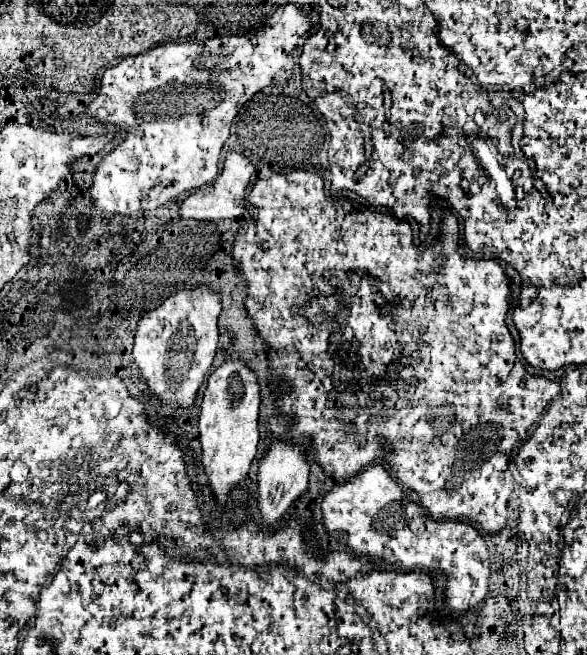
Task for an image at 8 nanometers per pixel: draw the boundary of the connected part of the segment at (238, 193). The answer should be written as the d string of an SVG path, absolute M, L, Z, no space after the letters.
M229 152L225 160L225 168L219 174L219 178L207 186L195 190L191 196L187 196L179 208L179 214L183 218L195 218L195 220L223 220L223 218L241 218L245 210L245 188L249 184L249 178L255 174L255 166L237 152Z

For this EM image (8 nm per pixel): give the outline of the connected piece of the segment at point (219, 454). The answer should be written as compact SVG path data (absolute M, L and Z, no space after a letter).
M241 360L223 362L209 376L207 388L205 388L205 394L203 394L201 412L199 412L199 438L201 438L201 446L203 446L203 466L205 466L207 478L209 478L211 488L213 488L219 502L227 500L229 490L245 478L245 474L249 472L251 460L255 458L257 442L259 442L259 430L257 430L259 406L261 406L261 388L259 388L257 374L251 368L247 368Z

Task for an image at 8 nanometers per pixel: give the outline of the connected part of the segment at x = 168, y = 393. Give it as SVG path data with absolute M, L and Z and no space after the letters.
M195 286L169 296L139 320L133 358L161 404L171 408L193 408L197 390L215 358L219 342L219 314L219 294L211 292L207 286Z

